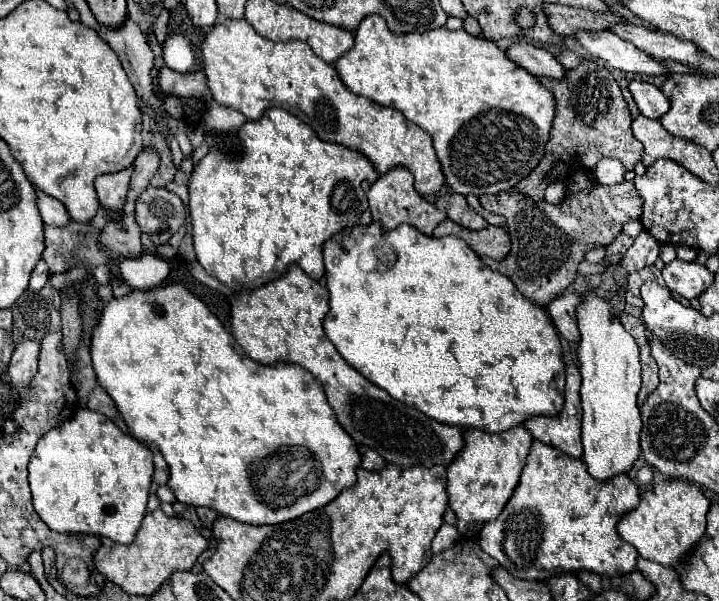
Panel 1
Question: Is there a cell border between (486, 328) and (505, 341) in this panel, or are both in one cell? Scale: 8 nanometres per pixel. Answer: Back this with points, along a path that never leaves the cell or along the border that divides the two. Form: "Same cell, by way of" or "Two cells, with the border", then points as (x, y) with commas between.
Same cell, by way of (492, 340)

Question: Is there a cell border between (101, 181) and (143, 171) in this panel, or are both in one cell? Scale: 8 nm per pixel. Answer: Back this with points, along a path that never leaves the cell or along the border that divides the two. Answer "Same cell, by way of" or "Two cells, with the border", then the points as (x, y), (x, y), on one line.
Two cells, with the border (125, 214), (123, 213), (123, 209), (126, 205), (127, 193), (129, 192), (129, 183), (133, 172), (133, 167)

